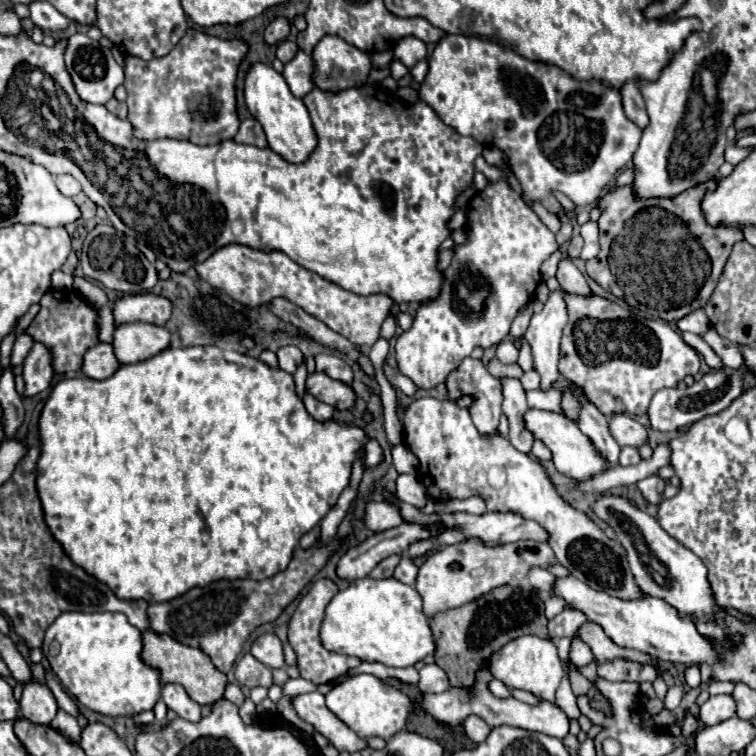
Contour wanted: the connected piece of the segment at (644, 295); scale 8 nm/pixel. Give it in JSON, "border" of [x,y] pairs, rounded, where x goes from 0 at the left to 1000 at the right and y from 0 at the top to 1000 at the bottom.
{"border":[[[947,237],[910,250],[892,263],[844,266],[833,245],[802,255],[791,269],[796,276],[791,292],[794,335],[788,343],[775,345],[775,361],[796,382],[865,422],[897,425],[931,406],[950,374],[968,324],[984,316],[976,303],[939,300],[934,295],[926,266],[942,250],[947,250]]]}

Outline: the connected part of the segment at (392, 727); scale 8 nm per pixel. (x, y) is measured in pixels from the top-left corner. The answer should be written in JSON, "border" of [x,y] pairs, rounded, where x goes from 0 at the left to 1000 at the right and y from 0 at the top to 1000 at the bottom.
{"border":[[[471,893],[437,911],[437,917],[431,919],[431,935],[450,954],[455,954],[474,975],[505,975],[508,980],[513,980],[513,975],[521,975],[529,964],[534,964],[537,946],[545,935],[545,925],[529,911],[511,906],[495,893]]]}

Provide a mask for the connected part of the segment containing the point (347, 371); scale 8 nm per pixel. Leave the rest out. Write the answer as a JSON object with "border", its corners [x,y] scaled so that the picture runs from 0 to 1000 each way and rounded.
{"border":[[[442,467],[418,470],[418,491],[426,491],[434,499],[447,501],[447,504],[452,504],[458,509],[466,509],[466,501],[468,501],[463,483],[455,475],[450,475],[447,470],[442,470]]]}

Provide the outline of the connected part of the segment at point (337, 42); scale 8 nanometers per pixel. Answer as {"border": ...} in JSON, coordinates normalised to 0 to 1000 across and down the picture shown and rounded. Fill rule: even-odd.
{"border":[[[429,49],[413,67],[415,94],[413,110],[426,120],[447,123],[450,118],[463,118],[481,112],[489,94],[489,73],[460,60],[450,49]]]}

